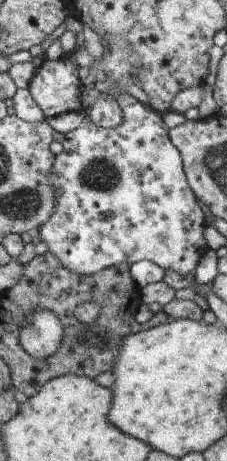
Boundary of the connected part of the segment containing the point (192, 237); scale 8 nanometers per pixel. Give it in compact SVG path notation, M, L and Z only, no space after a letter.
M129 93L118 95L117 99L123 109L124 116L124 121L120 125L112 129L103 128L102 126L94 125L94 122L90 121L90 117L85 115L78 128L65 133L64 140L61 142L64 149L62 149L62 153L58 154L53 173L51 174L53 185L57 189L57 209L54 215L50 217L50 221L46 225L42 225L36 233L40 235L42 241L46 242L49 252L54 253L54 257L61 259L61 263L66 269L82 276L93 276L95 273L101 272L102 269L120 265L122 262L130 263L131 266L133 263L148 260L159 265L163 270L170 269L170 271L179 273L180 277L190 279L195 274L194 271L196 271L198 261L209 250L204 238L204 228L206 226L204 211L198 205L198 198L190 189L185 171L183 170L180 152L170 141L168 129L162 121L162 114L149 108L148 105L143 104Z

